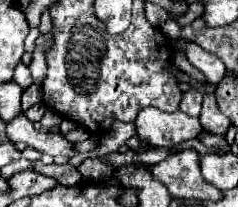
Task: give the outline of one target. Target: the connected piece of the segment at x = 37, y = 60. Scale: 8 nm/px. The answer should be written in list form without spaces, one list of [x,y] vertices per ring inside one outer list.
[[[36,46],[32,62],[29,66],[34,84],[40,86],[47,72],[46,59],[43,49]]]

